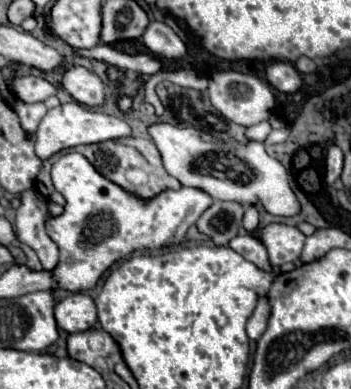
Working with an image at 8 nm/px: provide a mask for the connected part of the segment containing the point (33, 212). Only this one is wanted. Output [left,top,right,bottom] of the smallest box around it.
[17,190,59,266]

